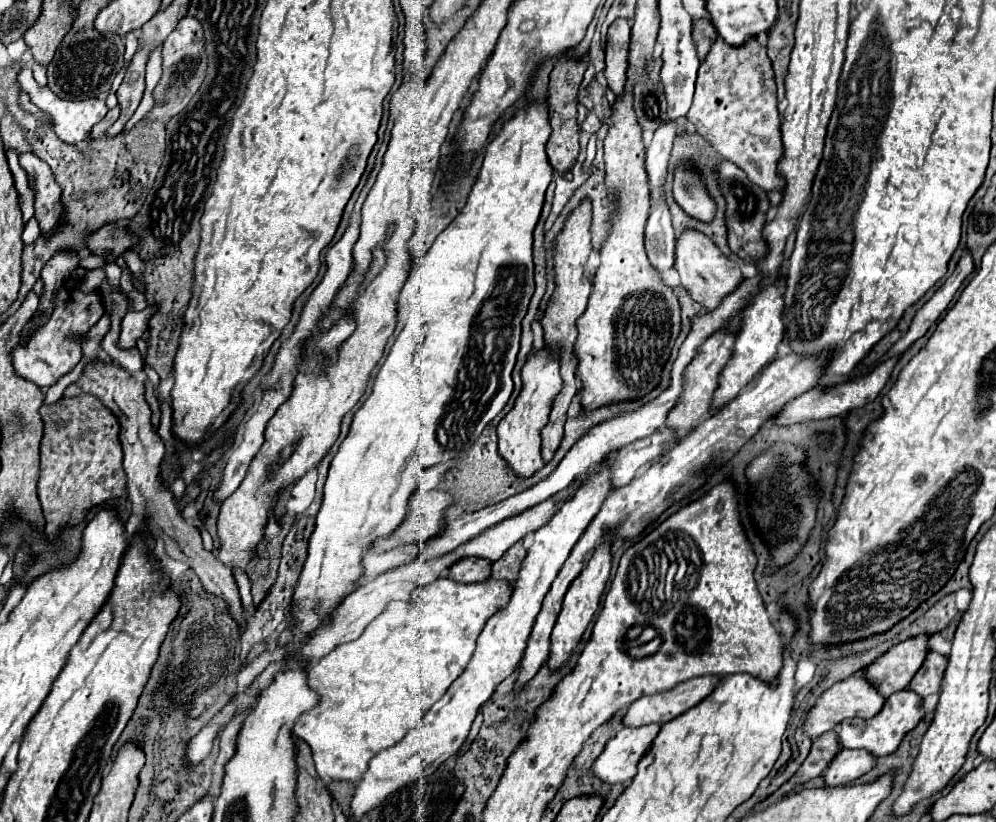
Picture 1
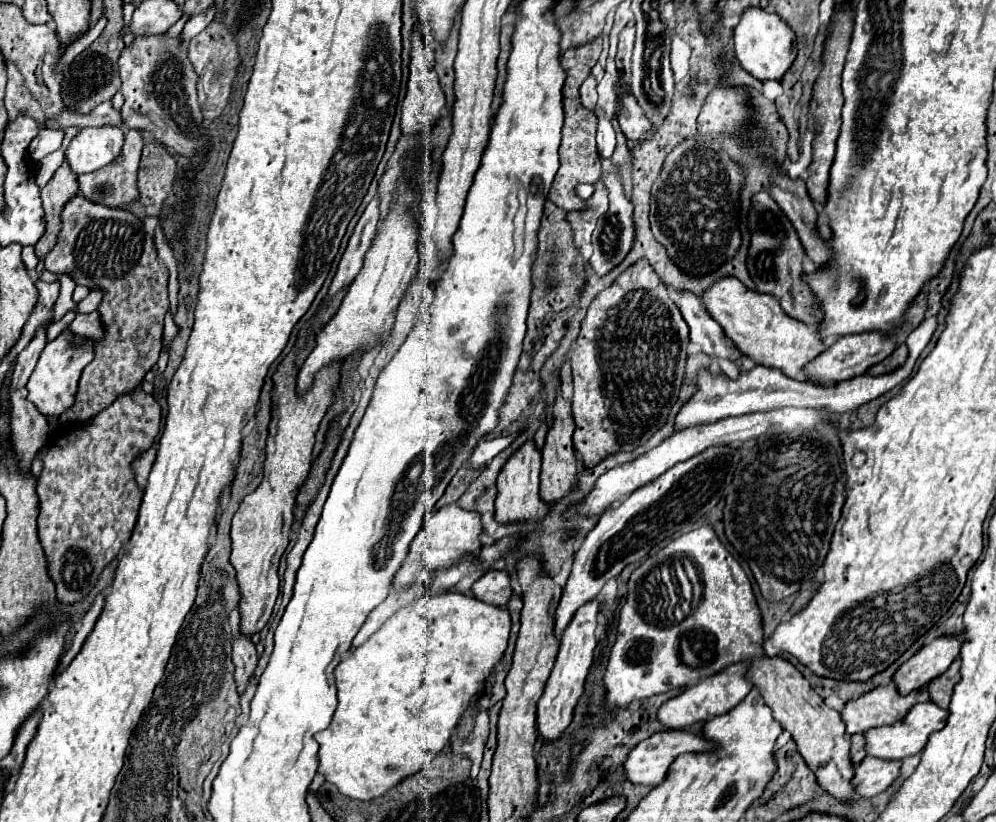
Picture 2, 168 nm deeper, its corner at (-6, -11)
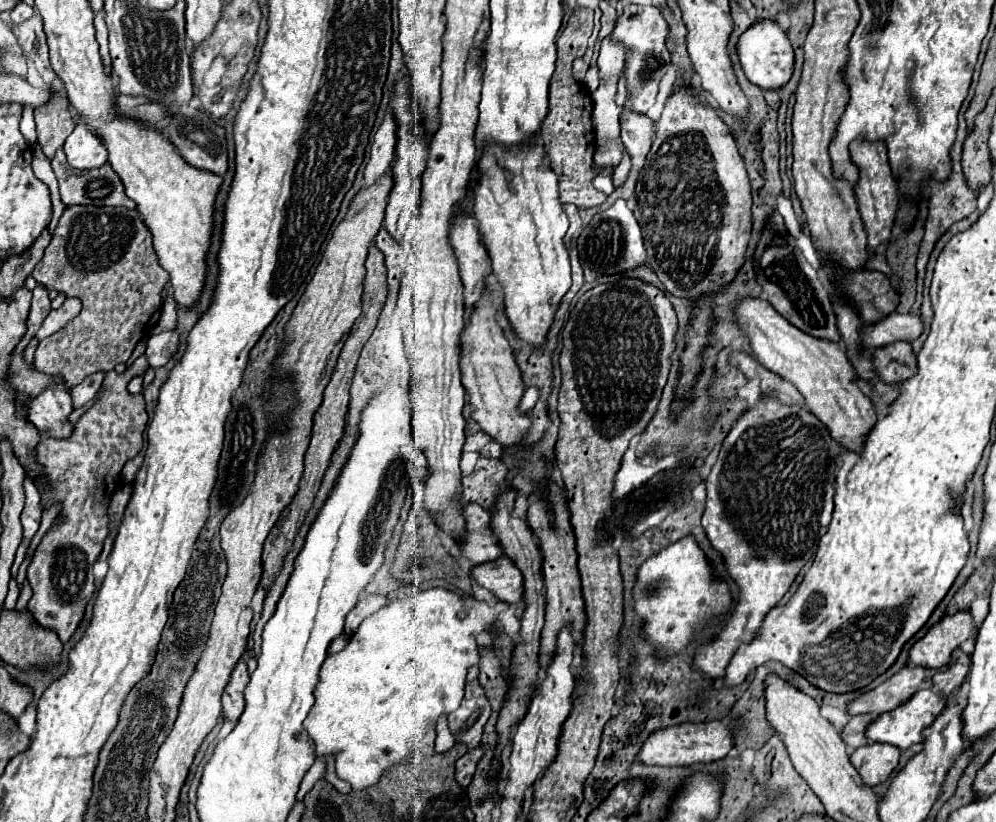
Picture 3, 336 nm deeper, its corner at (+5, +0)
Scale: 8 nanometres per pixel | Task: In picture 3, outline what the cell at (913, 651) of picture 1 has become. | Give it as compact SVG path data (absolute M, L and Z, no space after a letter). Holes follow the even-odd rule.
M967 610L953 616L945 616L929 632L917 640L909 650L911 668L943 668L949 662L949 656L959 644L963 644L975 622Z

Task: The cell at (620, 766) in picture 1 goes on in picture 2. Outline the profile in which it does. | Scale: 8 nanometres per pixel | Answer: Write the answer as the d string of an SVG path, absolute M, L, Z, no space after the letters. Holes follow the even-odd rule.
M670 729L670 731L650 735L648 739L640 741L640 743L632 749L632 755L628 755L626 773L628 773L628 779L630 779L632 783L656 787L656 785L660 785L660 783L666 779L668 769L670 769L670 765L674 763L674 759L676 759L678 755L682 755L682 753L710 753L712 749L716 749L716 743L704 739L702 735L694 735L694 733L688 733L688 731Z

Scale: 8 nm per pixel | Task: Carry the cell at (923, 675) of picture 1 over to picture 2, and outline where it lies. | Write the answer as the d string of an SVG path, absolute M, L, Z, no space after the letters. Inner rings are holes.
M956 659L946 673L942 673L938 679L934 679L930 687L930 697L934 703L938 703L942 709L948 709L954 685L960 681L960 659Z

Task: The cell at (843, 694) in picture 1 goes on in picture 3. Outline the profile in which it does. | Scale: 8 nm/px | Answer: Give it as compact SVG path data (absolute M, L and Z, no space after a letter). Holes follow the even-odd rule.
M901 668L895 676L879 684L877 688L857 696L849 702L849 714L873 714L879 716L883 712L889 712L897 708L901 702L911 698L915 692L923 688L931 688L931 678L935 670L923 670L923 668Z

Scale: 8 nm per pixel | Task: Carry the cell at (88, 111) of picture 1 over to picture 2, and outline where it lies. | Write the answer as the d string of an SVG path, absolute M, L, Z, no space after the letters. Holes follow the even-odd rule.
M86 127L66 149L66 159L74 173L92 173L112 163L122 145L124 133L118 127Z

